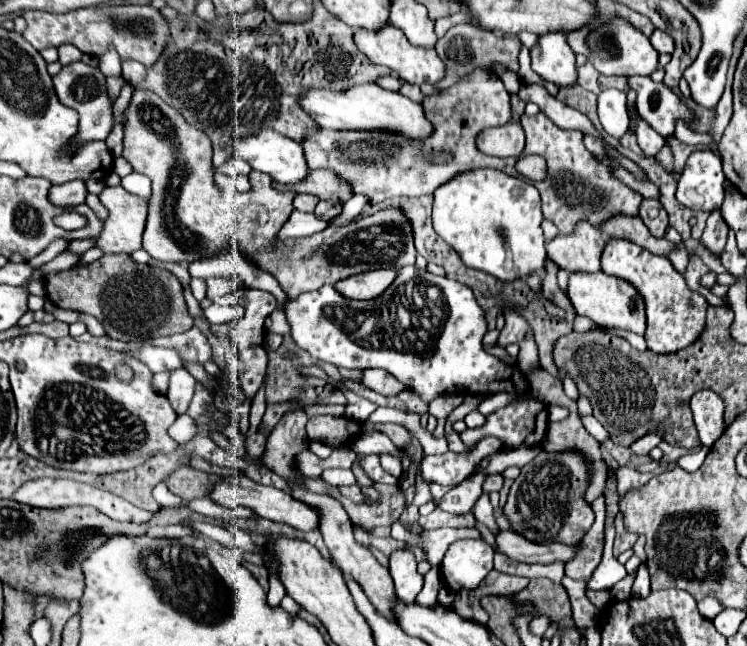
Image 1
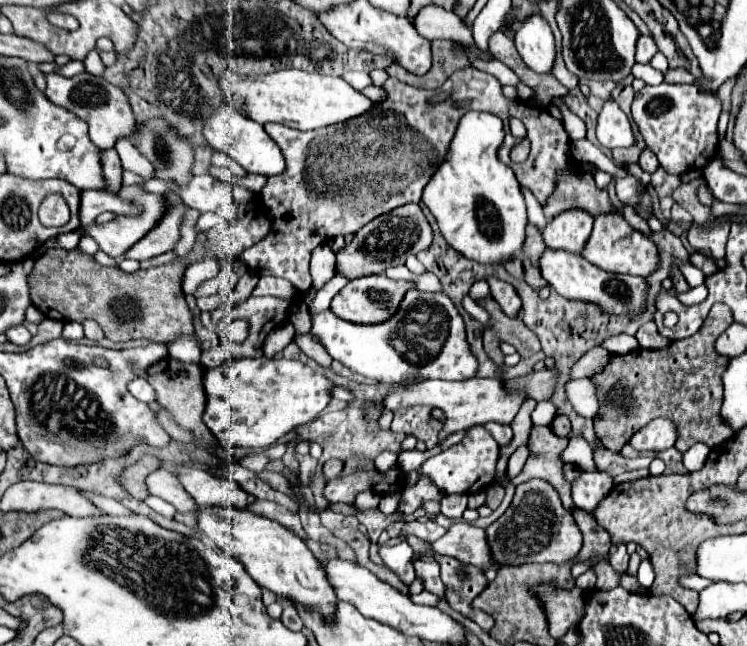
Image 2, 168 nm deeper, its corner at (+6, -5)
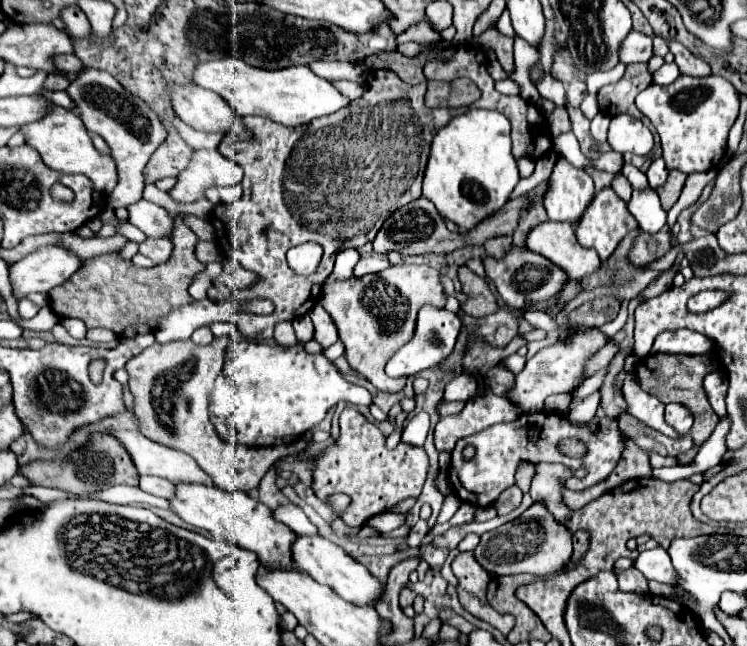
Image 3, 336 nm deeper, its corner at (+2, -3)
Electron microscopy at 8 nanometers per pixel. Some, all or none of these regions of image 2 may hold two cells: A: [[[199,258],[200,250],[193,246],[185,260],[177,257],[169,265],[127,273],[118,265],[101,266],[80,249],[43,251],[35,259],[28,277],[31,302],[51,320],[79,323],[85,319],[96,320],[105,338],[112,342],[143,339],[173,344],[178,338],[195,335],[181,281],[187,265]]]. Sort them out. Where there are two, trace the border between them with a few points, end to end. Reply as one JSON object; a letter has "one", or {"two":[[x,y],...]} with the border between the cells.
{"A":"one"}

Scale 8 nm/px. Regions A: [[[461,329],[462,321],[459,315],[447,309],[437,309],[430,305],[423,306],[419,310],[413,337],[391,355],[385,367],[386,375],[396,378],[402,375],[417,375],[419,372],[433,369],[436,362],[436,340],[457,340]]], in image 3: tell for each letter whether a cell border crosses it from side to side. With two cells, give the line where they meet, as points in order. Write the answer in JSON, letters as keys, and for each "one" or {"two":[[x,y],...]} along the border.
{"A":"one"}

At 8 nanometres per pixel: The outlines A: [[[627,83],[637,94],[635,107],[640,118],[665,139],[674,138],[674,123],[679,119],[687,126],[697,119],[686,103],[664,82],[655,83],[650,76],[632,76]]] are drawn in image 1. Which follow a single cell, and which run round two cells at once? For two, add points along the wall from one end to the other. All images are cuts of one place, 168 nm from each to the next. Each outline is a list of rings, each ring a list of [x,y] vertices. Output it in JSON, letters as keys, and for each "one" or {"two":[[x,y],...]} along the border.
{"A":"one"}

